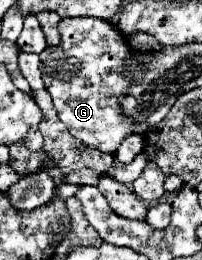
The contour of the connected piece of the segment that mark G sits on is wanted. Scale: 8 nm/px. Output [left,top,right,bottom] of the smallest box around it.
[41,18,133,152]

